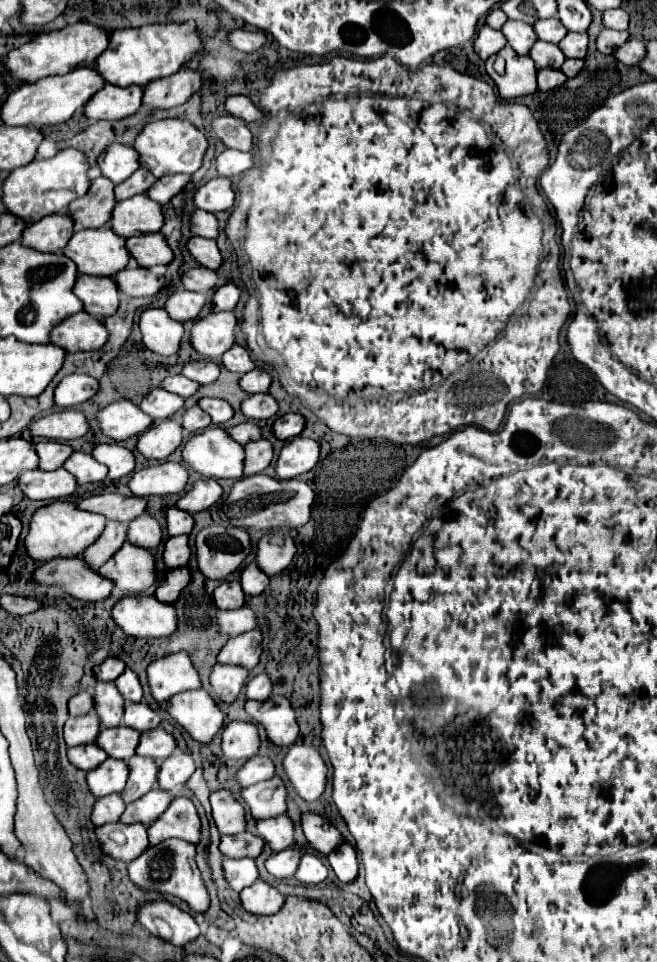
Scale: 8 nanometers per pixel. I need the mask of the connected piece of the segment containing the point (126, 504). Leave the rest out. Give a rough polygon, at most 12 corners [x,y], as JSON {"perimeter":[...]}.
{"perimeter":[[116,493],[88,497],[76,505],[106,517],[130,523],[144,513],[138,497]]}

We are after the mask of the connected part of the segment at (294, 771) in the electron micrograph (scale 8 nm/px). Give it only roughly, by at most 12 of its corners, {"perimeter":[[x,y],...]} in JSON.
{"perimeter":[[292,745],[284,771],[304,801],[326,787],[326,765],[316,749]]}

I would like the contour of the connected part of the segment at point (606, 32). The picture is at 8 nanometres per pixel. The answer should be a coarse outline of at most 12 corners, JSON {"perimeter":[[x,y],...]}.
{"perimeter":[[602,29],[596,37],[596,49],[612,55],[628,41],[626,31]]}

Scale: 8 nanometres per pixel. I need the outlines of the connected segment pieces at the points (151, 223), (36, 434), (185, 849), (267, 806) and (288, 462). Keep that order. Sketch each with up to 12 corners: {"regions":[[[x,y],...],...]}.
{"regions":[[[146,195],[116,203],[112,231],[120,237],[156,233],[162,209]],[[76,409],[48,413],[30,427],[40,441],[86,435],[88,421]],[[162,841],[128,863],[142,891],[174,895],[204,913],[210,897],[196,847]],[[280,777],[242,789],[256,821],[286,813]],[[290,439],[276,461],[278,479],[310,471],[320,445]]]}

